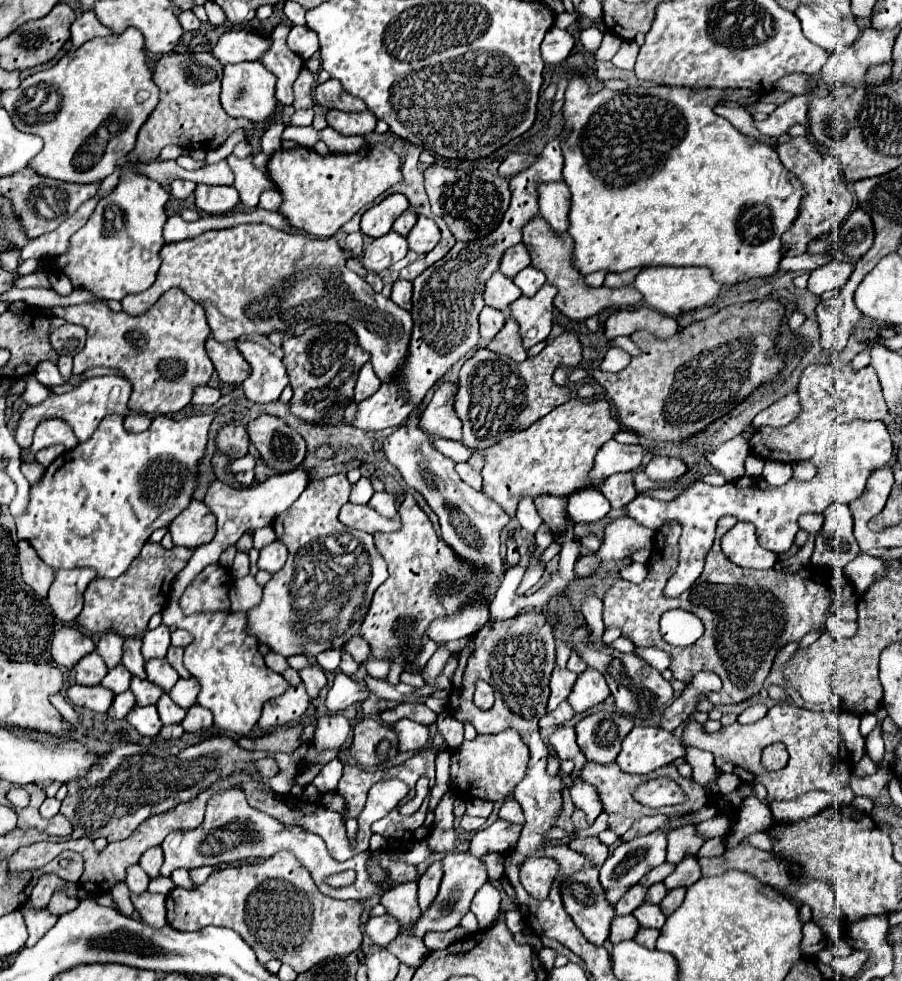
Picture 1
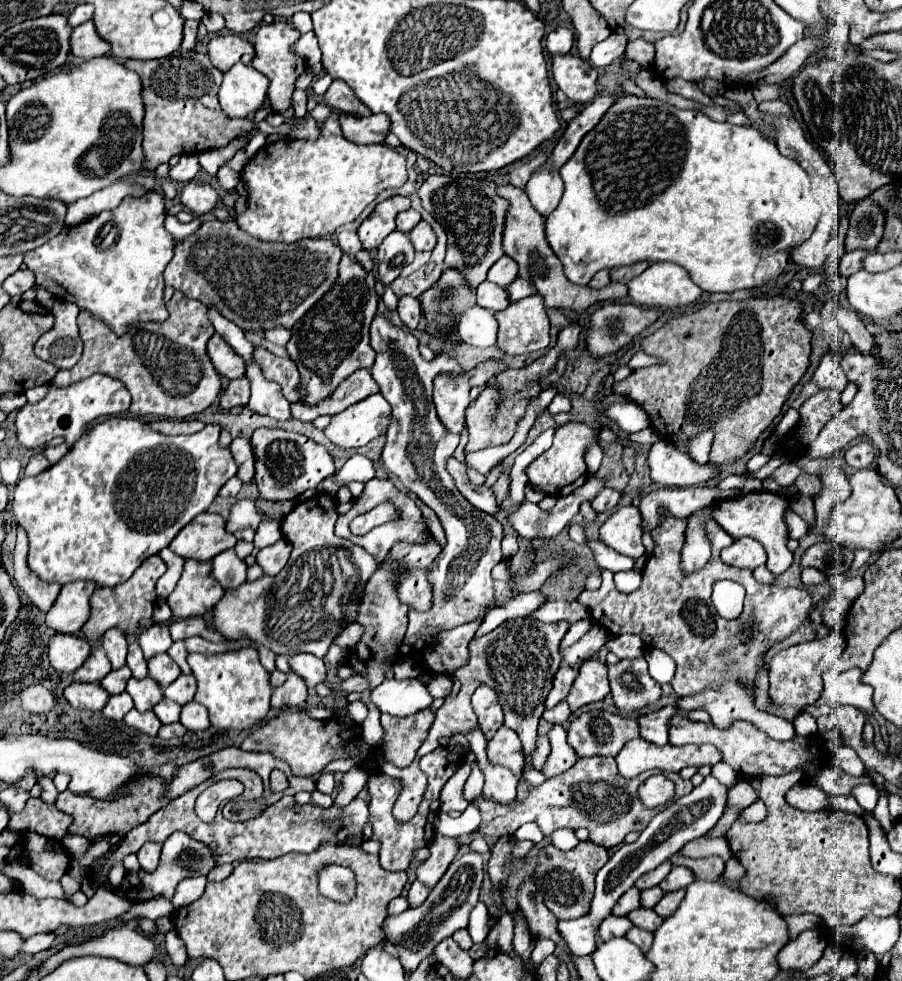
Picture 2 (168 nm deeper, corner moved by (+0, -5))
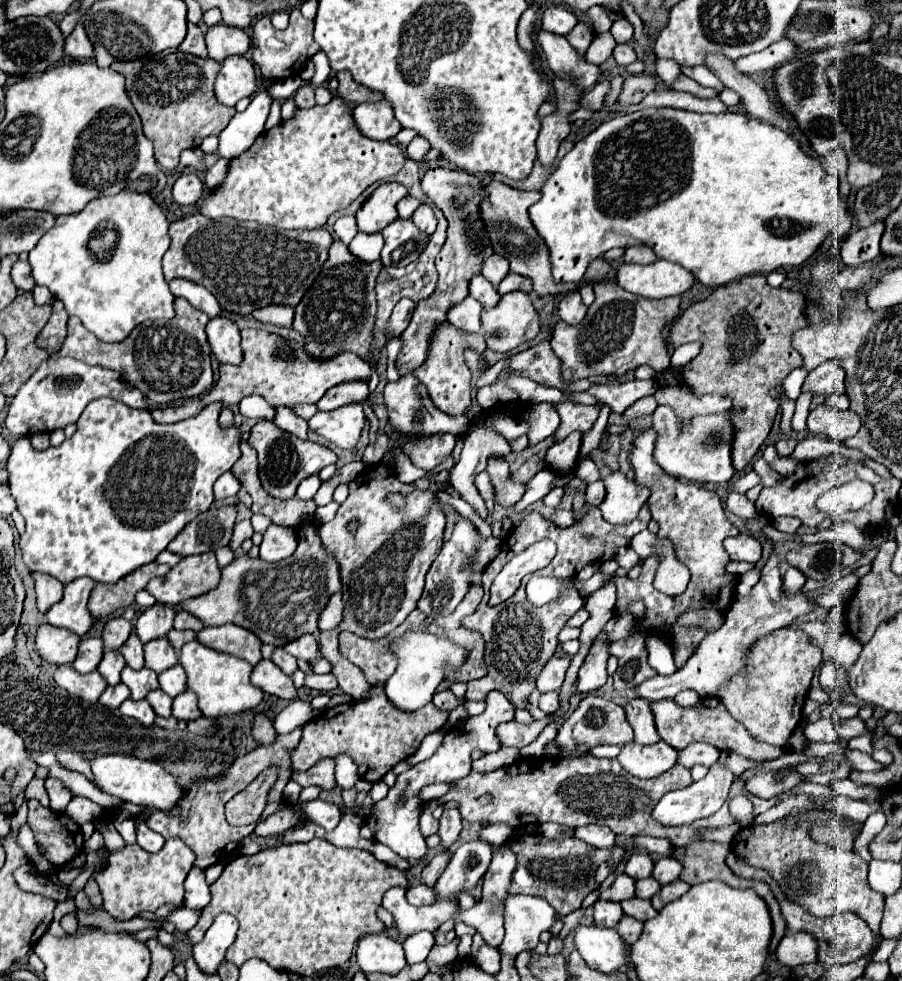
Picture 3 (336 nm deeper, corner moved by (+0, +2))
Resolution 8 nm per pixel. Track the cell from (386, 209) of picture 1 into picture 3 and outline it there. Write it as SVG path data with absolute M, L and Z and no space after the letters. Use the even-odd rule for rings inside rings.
M386 182L378 186L372 192L372 196L362 204L362 208L356 212L358 230L372 234L372 232L380 232L390 222L394 222L398 218L396 204L406 194L408 190L404 188L404 184L398 182Z

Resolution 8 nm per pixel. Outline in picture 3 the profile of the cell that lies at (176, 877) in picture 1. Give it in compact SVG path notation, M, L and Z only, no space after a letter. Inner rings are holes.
M194 866L186 878L186 906L188 908L198 908L202 910L208 902L210 902L210 890L208 884L204 880L204 870L200 870L198 866Z

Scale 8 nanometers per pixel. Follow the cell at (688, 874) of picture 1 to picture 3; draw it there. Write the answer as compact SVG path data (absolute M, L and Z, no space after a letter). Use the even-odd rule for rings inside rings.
M660 858L654 866L654 872L652 876L664 886L664 884L670 884L674 880L680 878L680 872L682 872L682 864L674 858Z

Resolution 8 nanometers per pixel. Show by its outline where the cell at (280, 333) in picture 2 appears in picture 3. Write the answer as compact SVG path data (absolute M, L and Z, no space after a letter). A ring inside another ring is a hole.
M272 304L268 308L256 308L252 316L260 322L272 322L278 326L292 326L292 316L294 308L288 308L284 304Z

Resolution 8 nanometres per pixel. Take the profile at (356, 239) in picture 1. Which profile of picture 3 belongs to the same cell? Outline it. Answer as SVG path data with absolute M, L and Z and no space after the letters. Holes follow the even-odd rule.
M340 216L334 224L334 232L336 238L342 240L344 244L350 244L350 240L356 236L358 228L356 228L356 218L354 216Z

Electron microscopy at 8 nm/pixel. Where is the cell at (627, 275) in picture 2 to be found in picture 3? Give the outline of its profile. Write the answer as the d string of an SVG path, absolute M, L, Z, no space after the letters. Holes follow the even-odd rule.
M632 246L632 248L626 248L626 254L622 256L624 262L634 262L634 264L652 264L656 260L652 248L648 246Z

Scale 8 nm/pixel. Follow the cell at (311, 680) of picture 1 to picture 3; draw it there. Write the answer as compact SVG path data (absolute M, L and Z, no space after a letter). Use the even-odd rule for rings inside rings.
M308 634L308 636L300 636L300 638L292 640L292 642L288 642L284 646L284 650L288 654L296 656L296 658L302 658L302 660L312 662L318 656L318 642L316 642L316 638L312 634Z

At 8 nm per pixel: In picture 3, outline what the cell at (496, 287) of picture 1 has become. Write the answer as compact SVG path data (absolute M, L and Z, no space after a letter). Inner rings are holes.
M476 274L472 280L470 280L470 286L468 286L468 292L472 298L476 298L484 308L492 308L498 304L500 300L500 294L496 292L496 288L480 274Z

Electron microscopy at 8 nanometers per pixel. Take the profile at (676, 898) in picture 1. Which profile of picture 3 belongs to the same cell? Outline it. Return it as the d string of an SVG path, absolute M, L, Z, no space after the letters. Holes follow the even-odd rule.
M676 880L676 882L670 882L668 886L662 886L660 892L652 898L652 906L656 910L662 910L668 902L680 898L682 894L686 894L690 890L690 884L686 884L684 880Z

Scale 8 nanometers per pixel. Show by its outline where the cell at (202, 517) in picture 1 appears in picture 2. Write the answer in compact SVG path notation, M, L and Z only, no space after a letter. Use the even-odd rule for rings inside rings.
M200 513L188 527L184 527L170 543L170 549L180 557L190 557L196 561L210 561L218 553L232 549L236 537L226 533L224 547L224 517L216 513Z

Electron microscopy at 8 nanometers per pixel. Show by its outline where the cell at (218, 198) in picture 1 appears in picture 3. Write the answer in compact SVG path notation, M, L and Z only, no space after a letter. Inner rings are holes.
M182 174L172 188L174 202L180 206L196 204L202 198L202 192L204 192L202 180L196 174Z

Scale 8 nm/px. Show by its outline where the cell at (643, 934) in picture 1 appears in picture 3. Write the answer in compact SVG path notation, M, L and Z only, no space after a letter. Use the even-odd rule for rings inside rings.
M622 916L618 926L616 926L616 932L620 932L620 936L628 942L628 944L634 944L642 932L642 926L644 922L636 920L636 918L630 918L630 916Z

